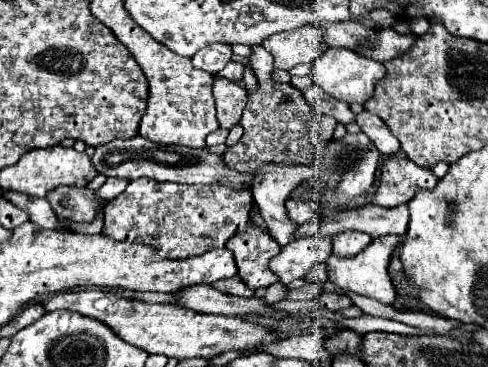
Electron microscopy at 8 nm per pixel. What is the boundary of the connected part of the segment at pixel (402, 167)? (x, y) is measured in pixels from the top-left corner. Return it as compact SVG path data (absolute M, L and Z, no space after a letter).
M391 156L381 166L379 186L369 202L387 208L407 204L417 194L417 190L431 190L437 182L437 176L429 168L419 168L409 158Z

